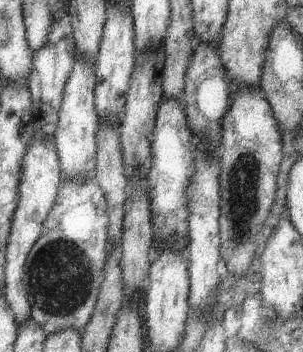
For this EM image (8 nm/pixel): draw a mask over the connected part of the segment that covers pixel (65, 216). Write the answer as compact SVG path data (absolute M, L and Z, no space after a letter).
M96 179L65 181L56 204L44 224L44 234L29 253L26 263L32 320L47 336L64 329L83 332L96 312L110 249L108 199Z

